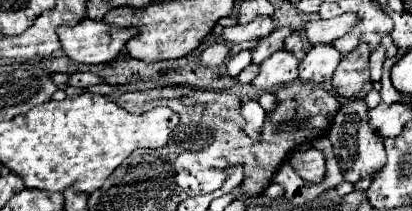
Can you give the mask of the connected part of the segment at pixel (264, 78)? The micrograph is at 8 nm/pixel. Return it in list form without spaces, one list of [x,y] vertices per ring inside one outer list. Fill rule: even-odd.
[[[279,50],[259,66],[259,74],[253,80],[253,86],[261,92],[273,92],[283,84],[297,80],[299,58],[287,50]]]

